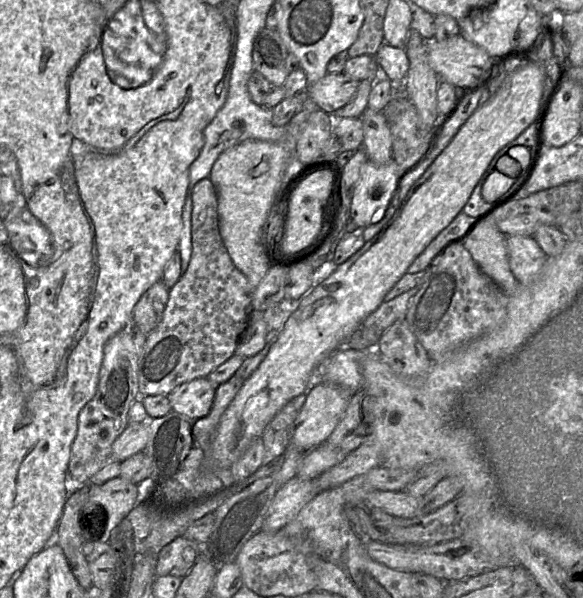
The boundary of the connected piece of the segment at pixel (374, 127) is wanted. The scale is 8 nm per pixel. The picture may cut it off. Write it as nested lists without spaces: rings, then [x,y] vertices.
[[[366,108],[361,115],[364,125],[363,149],[375,164],[385,164],[393,159],[393,142],[390,127],[383,111]]]

